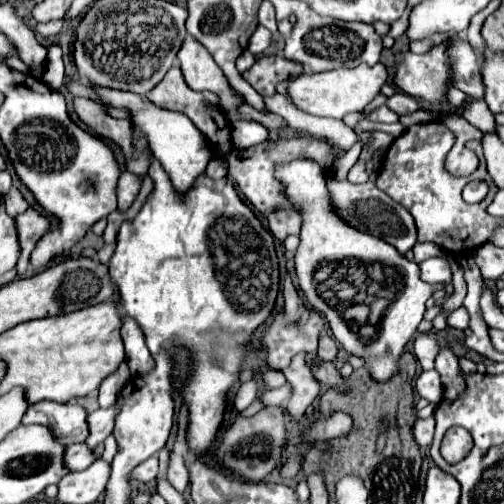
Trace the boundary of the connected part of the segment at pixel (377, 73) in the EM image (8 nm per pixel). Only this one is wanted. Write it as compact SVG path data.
M360 63L358 67L332 69L324 73L304 73L290 81L288 93L292 97L292 103L304 113L342 119L346 113L364 111L366 105L370 105L380 95L380 89L386 81L388 81L388 71L384 63L376 63L372 67L366 63Z

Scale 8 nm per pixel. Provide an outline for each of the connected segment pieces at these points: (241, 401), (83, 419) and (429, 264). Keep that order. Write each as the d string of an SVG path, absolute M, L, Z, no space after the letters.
M250 380L243 383L237 391L233 403L237 412L243 411L254 402L254 392L261 386L258 381Z
M56 401L34 403L32 407L28 407L22 423L46 425L62 445L82 443L88 437L88 413L78 403L64 405Z
M432 257L420 263L420 279L426 283L440 283L444 291L452 291L452 269L446 257Z

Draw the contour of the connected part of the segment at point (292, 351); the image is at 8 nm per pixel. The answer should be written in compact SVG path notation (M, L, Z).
M310 311L308 319L302 325L288 325L282 315L274 313L268 335L264 337L268 367L280 371L290 365L296 353L316 349L322 327L324 321L316 311Z

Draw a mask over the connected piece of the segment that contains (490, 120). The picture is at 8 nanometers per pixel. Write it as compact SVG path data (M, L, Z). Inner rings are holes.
M468 99L462 111L462 117L474 127L478 127L482 133L494 131L494 117L482 99Z

